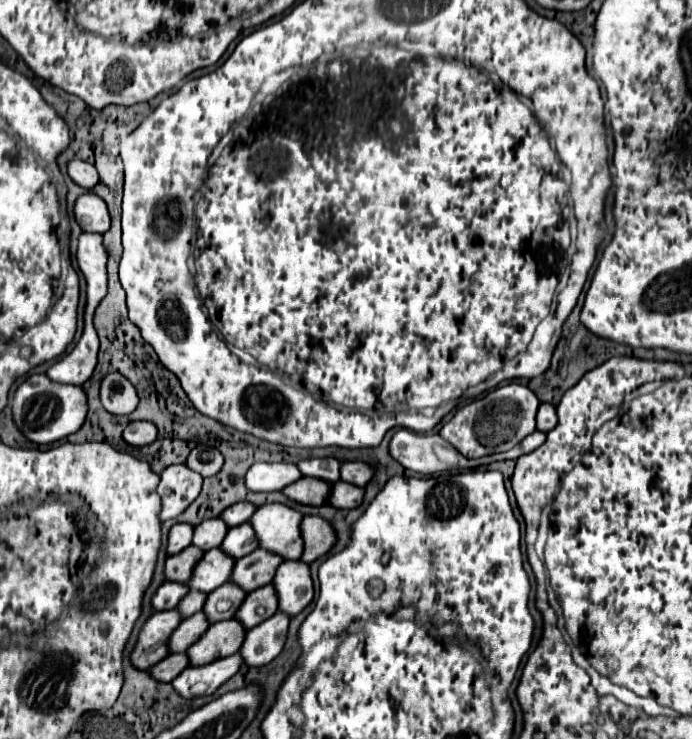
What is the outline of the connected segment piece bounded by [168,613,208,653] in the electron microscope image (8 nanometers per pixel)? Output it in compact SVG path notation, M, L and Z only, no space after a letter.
M196 613L188 619L184 619L178 629L168 639L168 651L170 653L184 653L194 641L200 639L200 635L208 629L208 621L204 613Z

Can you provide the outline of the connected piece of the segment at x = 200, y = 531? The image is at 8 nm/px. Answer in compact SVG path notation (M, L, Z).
M218 517L202 521L200 525L194 527L192 545L196 545L202 551L210 551L210 549L214 549L214 547L218 547L222 543L226 531L228 531L228 525Z

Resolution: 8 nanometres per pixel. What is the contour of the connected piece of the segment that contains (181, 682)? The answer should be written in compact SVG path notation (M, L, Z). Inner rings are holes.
M234 653L230 657L218 659L214 663L202 665L202 667L186 667L172 681L172 687L184 699L192 699L192 697L200 697L200 695L212 695L242 665L244 665L244 661L242 661L240 653Z

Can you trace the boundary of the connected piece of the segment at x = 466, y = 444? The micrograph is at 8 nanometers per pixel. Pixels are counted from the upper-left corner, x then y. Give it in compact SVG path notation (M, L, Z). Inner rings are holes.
M510 383L504 387L496 387L484 397L460 407L454 417L444 423L444 427L440 429L440 437L446 439L452 447L456 447L464 457L484 457L492 453L502 453L518 445L532 431L536 431L538 405L540 401L536 399L536 395L524 385Z

